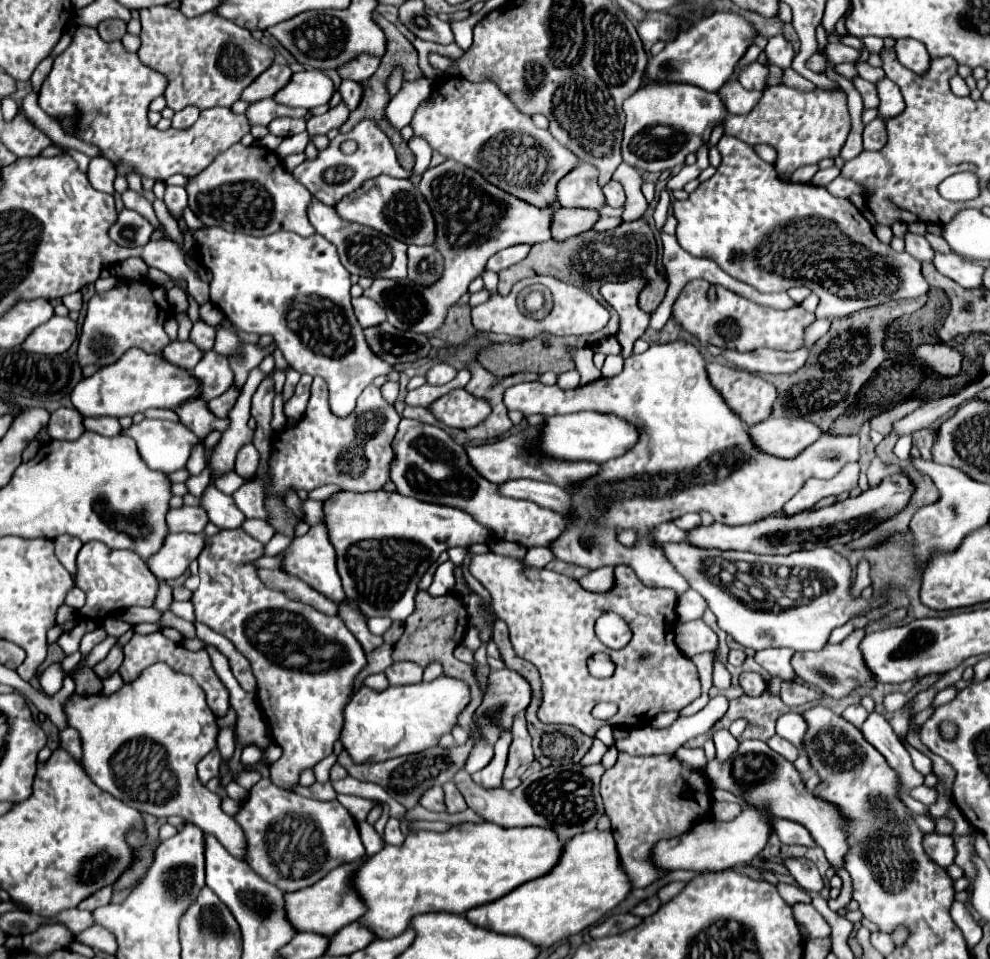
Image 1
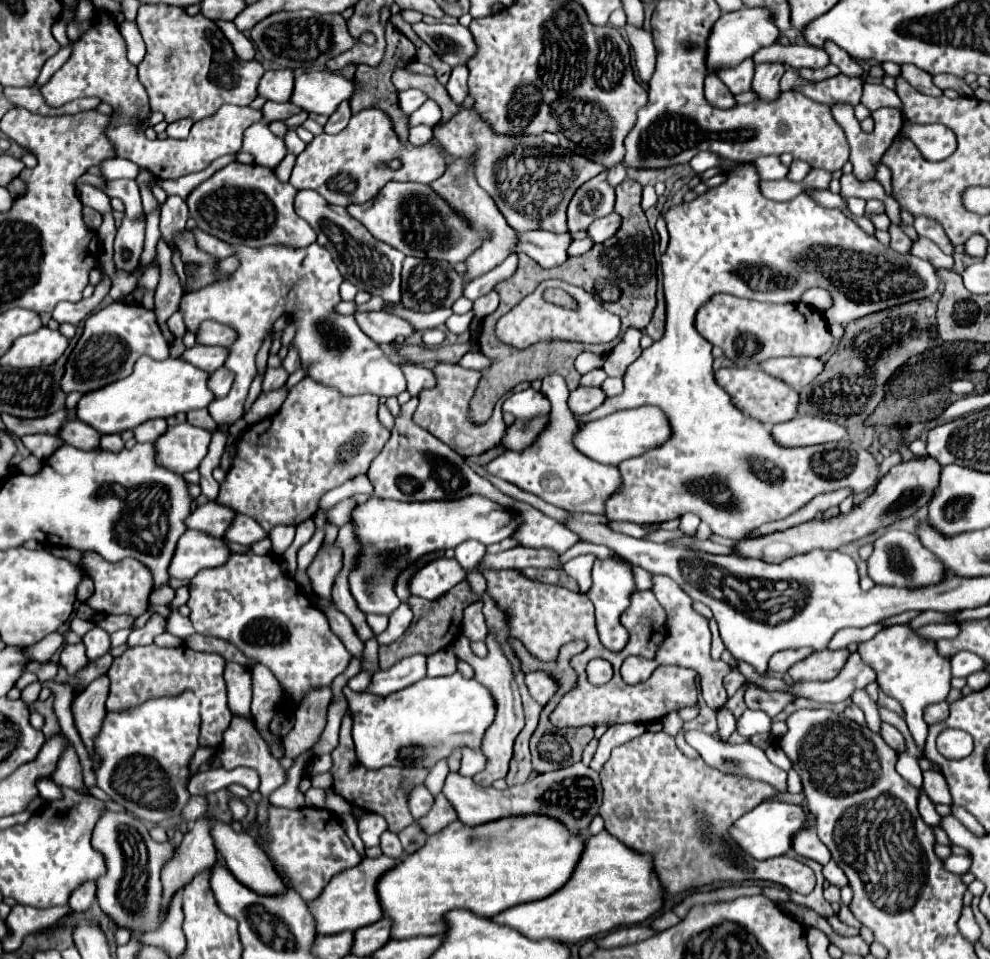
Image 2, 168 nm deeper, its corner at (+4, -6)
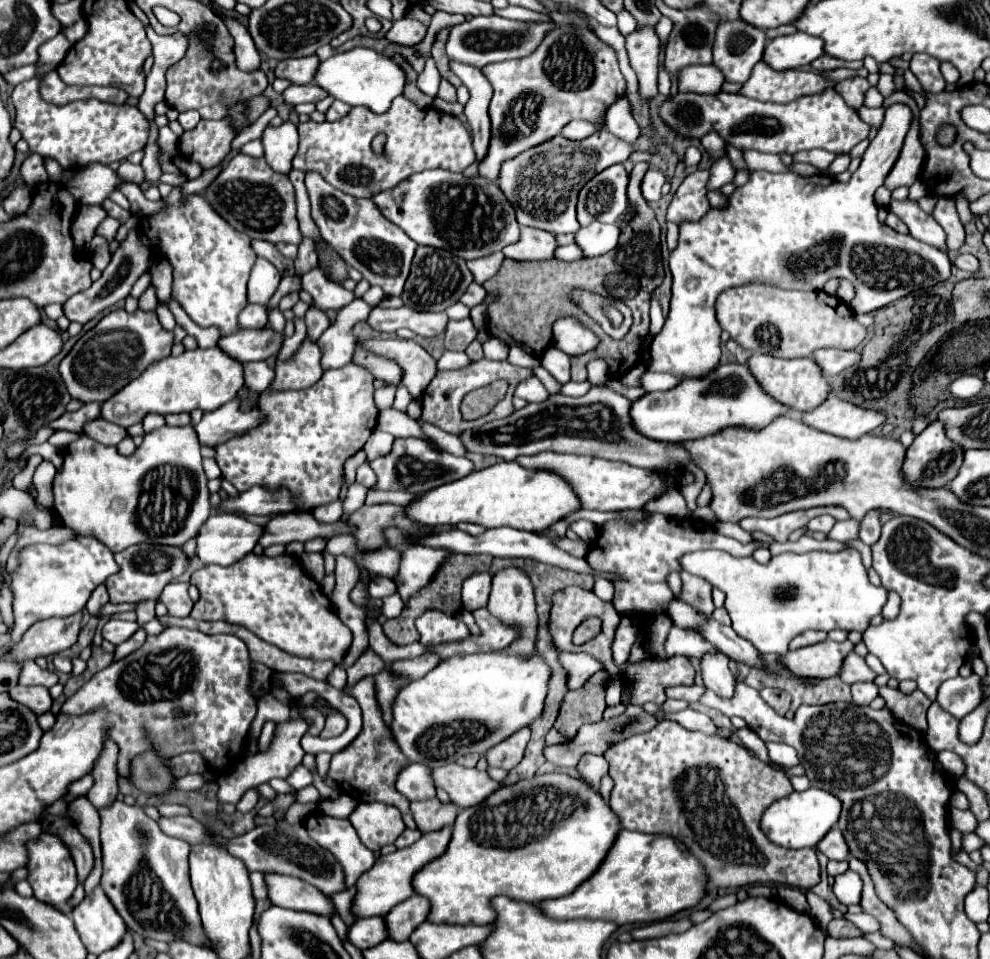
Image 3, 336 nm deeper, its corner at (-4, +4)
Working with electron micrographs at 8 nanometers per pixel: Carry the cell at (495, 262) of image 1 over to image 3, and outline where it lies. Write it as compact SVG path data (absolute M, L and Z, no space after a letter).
M471 284L471 286L467 288L467 292L461 296L461 302L463 302L465 306L469 306L469 308L481 304L483 300L485 300L485 288L483 288L481 284Z

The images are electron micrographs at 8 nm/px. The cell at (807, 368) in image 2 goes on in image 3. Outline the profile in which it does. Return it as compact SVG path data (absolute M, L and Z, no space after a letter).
M821 348L821 350L815 352L815 360L817 360L817 364L821 364L825 376L827 376L827 378L833 378L833 376L837 376L839 372L843 372L845 368L851 368L851 366L859 364L861 352L857 352L857 350Z

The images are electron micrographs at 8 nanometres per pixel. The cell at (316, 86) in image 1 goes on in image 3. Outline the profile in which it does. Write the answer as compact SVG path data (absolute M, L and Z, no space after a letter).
M353 48L341 54L333 54L329 60L321 62L315 84L325 88L329 96L347 102L349 106L365 106L371 112L383 114L389 110L391 102L403 94L405 72L389 56L383 56L371 48Z

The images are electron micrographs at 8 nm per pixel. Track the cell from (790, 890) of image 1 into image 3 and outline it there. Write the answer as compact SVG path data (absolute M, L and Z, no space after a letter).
M833 918L829 922L829 936L831 938L857 938L857 936L861 936L861 930L857 926L853 926L849 920Z

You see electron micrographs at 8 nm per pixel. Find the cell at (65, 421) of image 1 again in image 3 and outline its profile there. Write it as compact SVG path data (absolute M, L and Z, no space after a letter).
M97 418L97 420L89 422L89 424L85 426L85 434L91 436L93 440L105 444L105 446L117 446L123 438L129 436L125 428L121 428L121 426L117 426L117 424L109 424L109 422L103 420L103 418Z

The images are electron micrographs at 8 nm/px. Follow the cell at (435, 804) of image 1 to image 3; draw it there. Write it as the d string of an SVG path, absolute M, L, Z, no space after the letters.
M411 762L405 766L395 782L395 788L407 798L407 800L427 800L435 796L435 786L431 780L431 770L423 764Z

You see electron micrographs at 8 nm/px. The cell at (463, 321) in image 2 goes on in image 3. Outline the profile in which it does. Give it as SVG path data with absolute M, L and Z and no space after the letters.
M471 318L467 320L451 320L445 332L445 348L447 350L455 350L455 352L465 352L467 346L475 340L477 330L471 322Z

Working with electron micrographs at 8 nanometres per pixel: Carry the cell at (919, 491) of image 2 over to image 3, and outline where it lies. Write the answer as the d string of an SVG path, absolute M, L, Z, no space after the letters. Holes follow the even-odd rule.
M935 420L909 446L907 458L905 458L905 464L903 464L903 472L917 486L923 486L923 488L943 488L957 476L957 472L959 472L959 468L963 464L963 454L965 454L965 450L957 442L953 444L953 440L947 438L943 422ZM939 464L941 464L941 470L939 470Z

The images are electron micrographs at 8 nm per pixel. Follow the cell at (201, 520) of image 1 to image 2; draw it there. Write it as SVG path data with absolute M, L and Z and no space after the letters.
M207 502L191 512L191 516L185 520L185 526L189 530L199 530L215 538L221 538L225 528L233 520L233 514L235 512L231 512L227 506L221 506L217 502Z

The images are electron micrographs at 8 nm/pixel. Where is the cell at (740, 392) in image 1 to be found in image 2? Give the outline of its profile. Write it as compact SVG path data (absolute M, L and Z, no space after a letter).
M721 368L715 374L715 382L731 396L733 406L737 406L745 416L755 418L763 424L779 424L785 420L791 420L795 416L795 406L797 406L797 392L789 388L785 382L779 382L777 378L771 378L759 368Z

